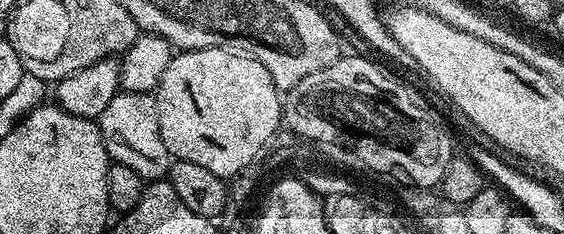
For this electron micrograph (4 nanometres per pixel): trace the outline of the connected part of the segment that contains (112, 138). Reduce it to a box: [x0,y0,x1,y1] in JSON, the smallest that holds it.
[97,90,173,182]

